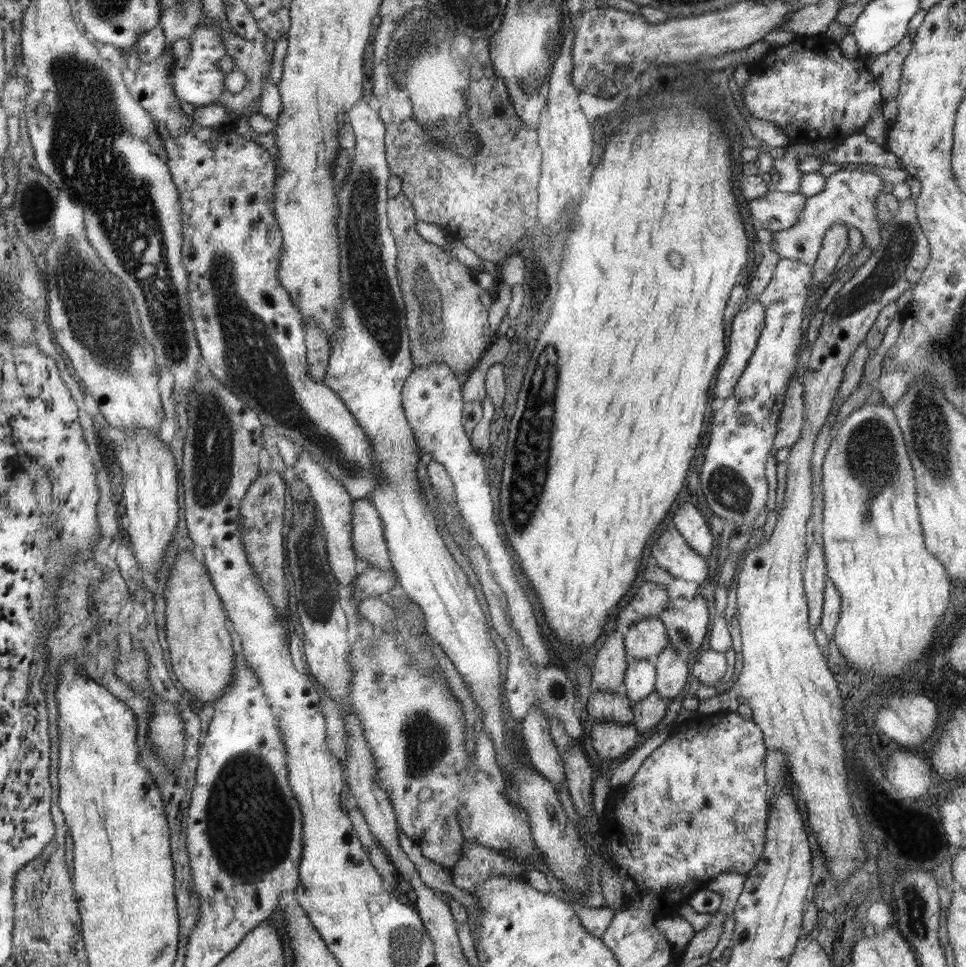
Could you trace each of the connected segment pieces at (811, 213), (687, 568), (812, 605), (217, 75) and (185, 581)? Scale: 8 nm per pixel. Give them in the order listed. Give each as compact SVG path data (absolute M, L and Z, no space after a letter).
M840 170L834 172L825 182L822 192L806 199L803 209L798 217L798 222L790 228L773 232L772 240L767 246L775 252L779 258L788 258L802 261L806 264L816 262L819 250L822 248L824 235L831 226L839 222L852 224L863 234L864 243L868 244L873 253L881 241L881 225L877 221L875 202L878 193L884 188L886 182L883 179L864 170Z
M666 528L651 548L652 557L673 578L695 582L702 586L708 578L708 564L678 533L677 528Z
M810 537L810 548L806 552L805 586L809 599L809 624L813 628L821 623L823 613L823 596L827 582L827 570L823 548Z
M200 24L190 34L188 41L191 45L188 57L175 60L176 67L174 67L172 74L173 90L180 101L184 100L194 107L217 104L218 100L222 98L221 92L226 88L224 86L224 72L218 68L218 62L224 54L229 54L225 42L222 41L222 34L216 26Z
M192 551L176 554L174 568L166 580L166 638L172 664L183 689L188 690L203 703L216 702L228 691L236 671L236 657L232 636L226 630L226 614L222 614L220 596L212 586L212 577L194 558Z

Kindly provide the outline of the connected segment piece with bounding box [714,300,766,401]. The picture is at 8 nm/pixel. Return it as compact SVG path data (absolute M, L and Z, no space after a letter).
M758 300L741 309L730 326L729 352L717 374L714 390L718 398L726 401L733 395L738 379L744 374L749 360L757 348L758 339L765 326L765 305Z

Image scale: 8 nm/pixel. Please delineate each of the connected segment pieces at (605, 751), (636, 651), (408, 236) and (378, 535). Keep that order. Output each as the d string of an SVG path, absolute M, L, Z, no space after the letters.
M595 721L592 725L591 738L600 760L618 762L638 744L638 729L633 723Z
M659 618L639 620L626 631L628 659L652 660L669 646L668 629Z
M400 192L393 198L390 198L390 228L394 228L394 236L398 236L398 246L397 246L397 272L400 279L401 292L403 293L405 299L405 306L407 309L407 327L409 329L409 337L412 340L410 344L410 349L412 352L413 363L415 367L428 366L429 364L434 363L435 361L446 362L449 367L454 372L462 373L465 370L472 370L474 366L478 364L478 360L481 359L484 350L490 346L490 340L492 340L492 332L490 332L490 323L488 320L488 310L486 306L480 302L480 286L474 282L472 270L469 268L469 265L464 266L464 262L455 257L448 251L444 251L441 246L437 244L432 244L430 241L427 241L425 237L422 237L420 234L416 234L416 217L414 216L414 209L412 208L413 204L410 204L410 199L407 196L404 196L404 193Z
M354 499L354 530L352 542L360 567L375 566L383 570L391 570L388 542L385 540L385 526L382 525L376 505L370 499Z

